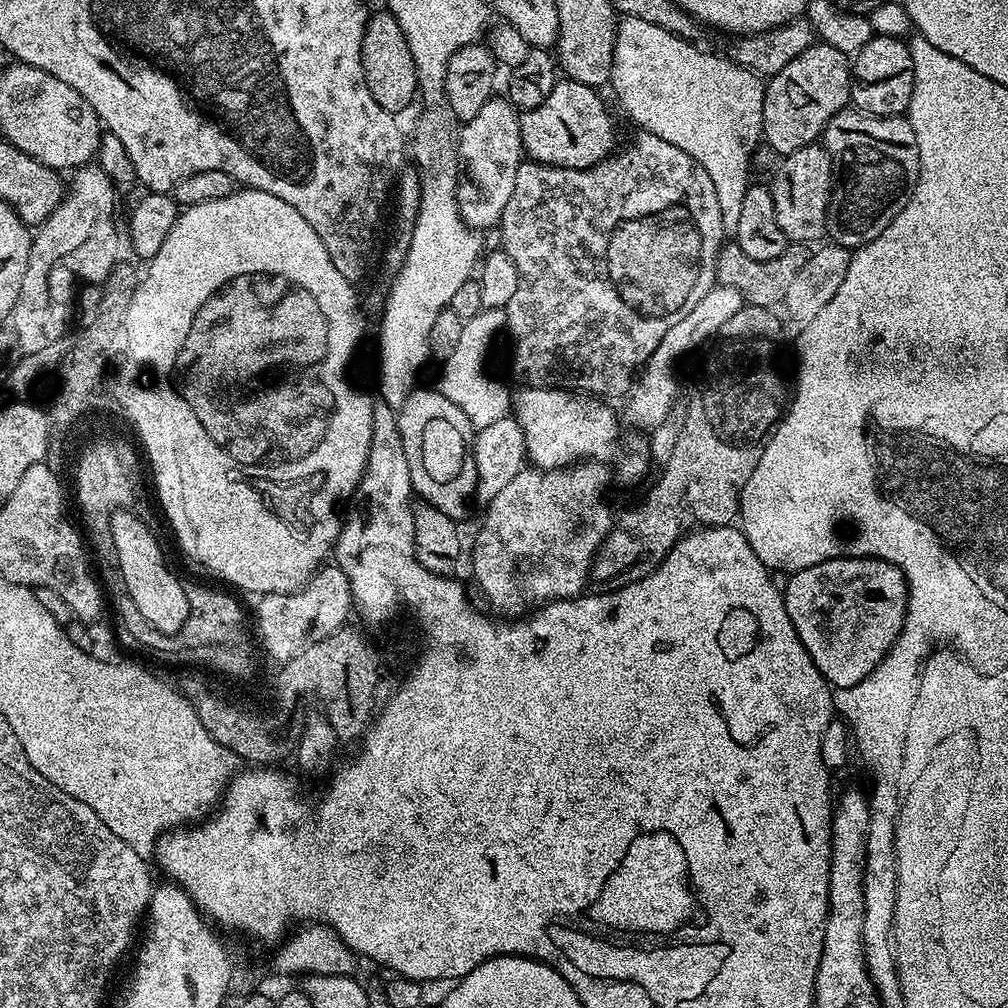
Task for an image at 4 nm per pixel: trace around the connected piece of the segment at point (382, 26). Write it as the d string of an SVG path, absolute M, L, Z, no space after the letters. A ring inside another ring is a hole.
M387 10L381 12L373 11L368 18L368 27L364 30L364 41L360 51L362 58L362 70L366 74L366 86L370 86L370 94L374 94L374 102L382 106L382 110L393 114L400 114L403 108L408 108L412 104L412 99L417 99L418 85L416 83L416 67L414 58L410 54L410 46L406 42L406 34L402 34L402 26L392 17L392 13Z

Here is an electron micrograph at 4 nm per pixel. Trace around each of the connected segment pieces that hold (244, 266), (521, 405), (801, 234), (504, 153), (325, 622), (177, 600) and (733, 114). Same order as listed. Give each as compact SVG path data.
M246 187L231 192L226 198L214 198L214 202L202 202L198 206L184 208L176 217L174 230L166 234L162 250L158 250L158 254L147 261L146 268L148 273L143 273L125 316L129 353L144 360L170 358L184 339L196 305L213 288L224 283L228 276L252 269L280 272L284 278L299 280L299 286L306 286L306 290L320 300L320 288L316 288L316 268L338 272L334 262L330 262L330 254L326 254L326 246L322 246L322 238L314 234L310 222L306 222L306 218L302 218L294 206L286 206L286 202L282 202L282 198L274 198L274 194Z
M562 388L523 389L514 396L514 415L522 426L524 450L527 459L541 470L555 470L575 465L577 461L600 462L600 452L613 451L612 443L616 440L616 416L603 399L582 392L565 391Z
M819 143L807 144L783 157L774 172L770 191L775 218L789 243L809 245L827 233L828 204L834 187L831 160Z
M496 94L486 102L486 106L482 106L482 110L478 110L474 118L465 121L461 128L463 129L460 136L458 132L456 140L461 170L456 201L460 216L468 228L486 232L499 225L502 211L505 210L506 203L510 202L517 172L522 167L524 151L518 109L503 95Z
M334 562L317 568L307 583L296 592L261 595L258 602L255 631L260 631L265 650L279 662L291 661L298 650L315 641L325 640L339 628L345 627L347 620L344 619L348 612L350 616L353 611L350 582Z
M121 510L114 512L109 518L109 532L113 535L117 565L134 606L141 611L146 622L160 632L173 634L189 623L188 596L184 593L179 578L168 569L155 534L148 529L147 522L139 520L136 515L135 511Z
M625 16L617 23L616 41L614 42L614 62L612 63L612 78L610 88L616 91L616 96L620 99L620 104L624 107L624 112L637 125L637 129L654 134L658 138L662 138L662 142L670 142L670 146L678 146L678 150L686 150L686 154L690 154L690 158L694 158L694 162L698 162L698 166L702 166L702 170L706 170L706 174L710 176L712 189L716 195L718 202L718 210L722 214L722 222L724 223L725 233L735 233L738 226L738 213L742 210L742 198L746 196L746 190L750 183L748 177L748 166L752 162L752 151L759 145L762 140L764 127L762 126L762 106L764 105L764 85L765 81L756 73L748 68L742 67L740 64L733 64L731 59L720 56L707 56L704 52L696 49L695 43L684 40L681 36L673 36L671 32L662 30L658 26L654 26L654 22L642 22L642 18L634 18L633 16Z

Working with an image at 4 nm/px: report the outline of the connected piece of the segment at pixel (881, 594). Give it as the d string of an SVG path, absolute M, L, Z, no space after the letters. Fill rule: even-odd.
M839 556L793 572L787 580L788 585L782 588L786 614L790 614L790 622L794 622L794 630L814 666L818 666L833 689L849 688L854 682L862 682L896 645L908 613L908 581L898 566L875 558Z

